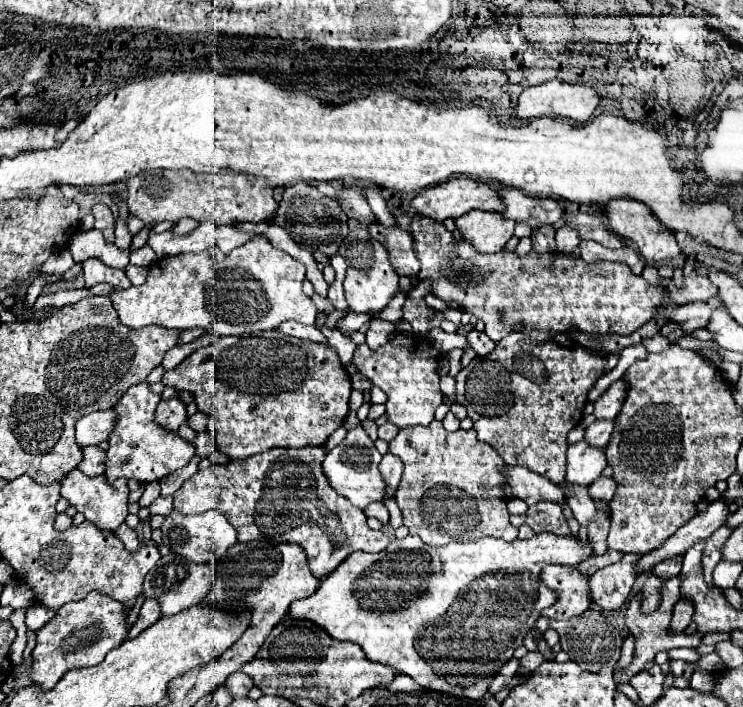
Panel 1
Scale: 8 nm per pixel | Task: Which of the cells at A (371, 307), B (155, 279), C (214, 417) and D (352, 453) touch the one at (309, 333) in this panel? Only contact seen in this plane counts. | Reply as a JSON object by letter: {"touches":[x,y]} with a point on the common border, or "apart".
{"A":"apart","B":{"touches":[296,321]},"C":{"touches":[301,338]},"D":"apart"}

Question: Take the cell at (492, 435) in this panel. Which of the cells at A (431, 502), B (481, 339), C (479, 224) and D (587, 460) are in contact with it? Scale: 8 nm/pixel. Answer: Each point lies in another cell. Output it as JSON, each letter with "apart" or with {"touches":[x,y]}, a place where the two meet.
{"A":{"touches":[489,445]},"B":{"touches":[488,353]},"C":"apart","D":{"touches":[565,465]}}

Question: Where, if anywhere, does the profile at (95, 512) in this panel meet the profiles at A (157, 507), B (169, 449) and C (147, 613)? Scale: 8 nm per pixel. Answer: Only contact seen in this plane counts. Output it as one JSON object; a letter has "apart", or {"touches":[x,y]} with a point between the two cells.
{"A":"apart","B":{"touches":[115,480]},"C":"apart"}

